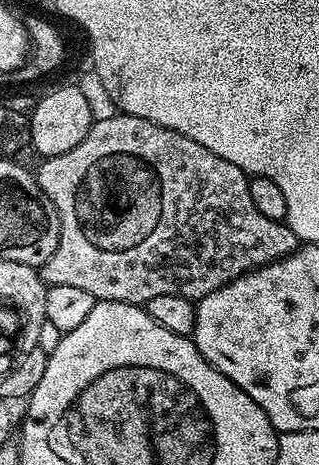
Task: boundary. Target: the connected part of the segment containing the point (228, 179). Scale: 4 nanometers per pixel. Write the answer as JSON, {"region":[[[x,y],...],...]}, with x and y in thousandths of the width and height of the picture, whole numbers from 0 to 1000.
{"region":[[[354,243],[345,256],[307,254],[273,286],[273,295],[260,295],[260,303],[235,312],[235,320],[210,320],[210,329],[157,333],[132,340],[125,348],[129,361],[113,361],[110,368],[116,396],[135,406],[160,441],[172,441],[191,486],[185,527],[172,544],[160,544],[141,572],[125,576],[129,596],[154,617],[226,613],[285,630],[285,639],[320,652],[361,647],[451,656],[461,647],[473,647],[473,639],[502,639],[511,630],[614,647],[649,630],[687,622],[702,609],[721,609],[749,594],[771,591],[777,583],[859,566],[865,557],[906,548],[937,529],[931,503],[906,490],[903,477],[812,458],[799,432],[787,432],[784,378],[771,376],[762,363],[749,363],[749,355],[724,355],[724,346],[699,346],[699,338],[661,329],[661,320],[636,320],[624,303],[599,303],[599,295],[574,295],[574,286],[549,286],[549,277],[511,277],[511,269],[486,269],[448,252],[423,252],[401,243]]]}

